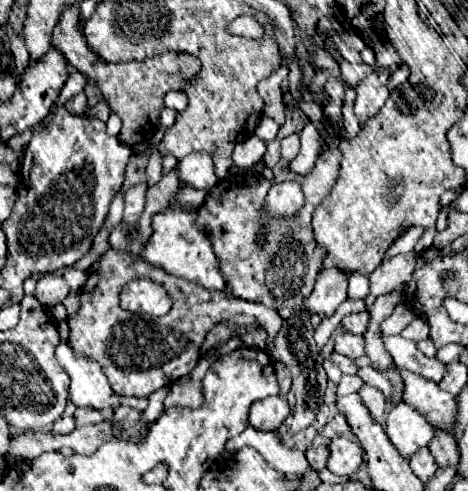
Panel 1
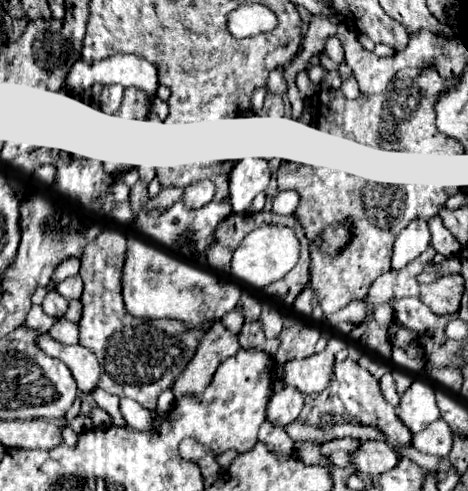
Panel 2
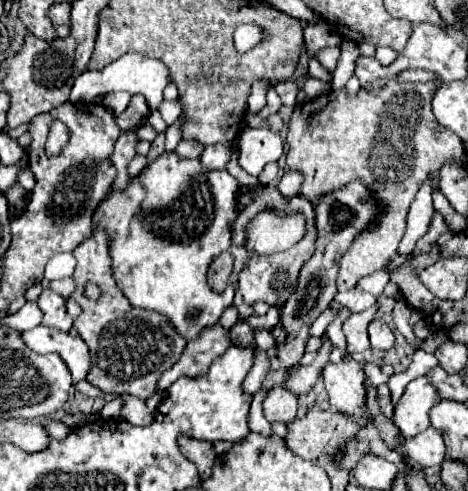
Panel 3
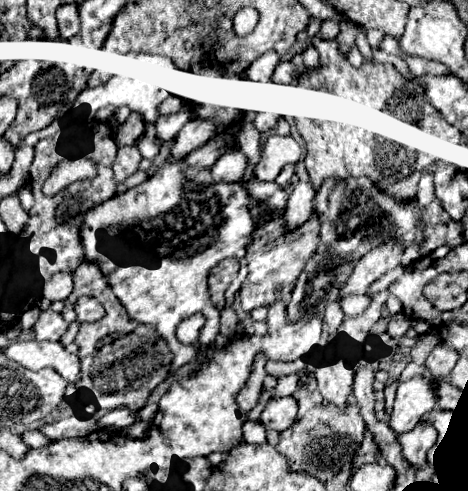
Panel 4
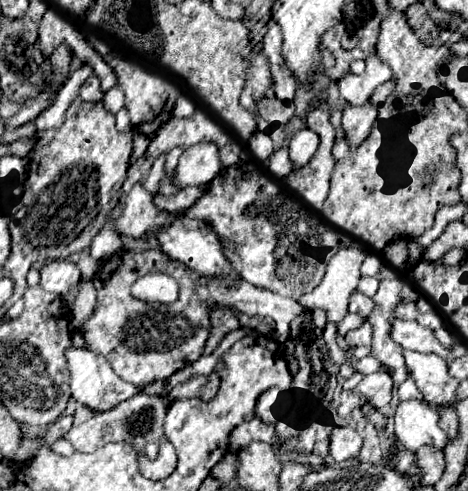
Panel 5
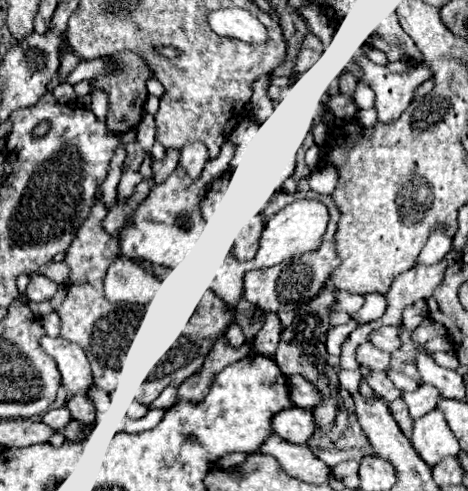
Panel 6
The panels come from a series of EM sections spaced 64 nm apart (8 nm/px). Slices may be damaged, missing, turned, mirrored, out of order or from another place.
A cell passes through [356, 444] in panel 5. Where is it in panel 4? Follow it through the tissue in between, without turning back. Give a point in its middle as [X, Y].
[372, 482]

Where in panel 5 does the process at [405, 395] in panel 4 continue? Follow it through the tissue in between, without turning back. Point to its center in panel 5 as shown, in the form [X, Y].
[417, 424]

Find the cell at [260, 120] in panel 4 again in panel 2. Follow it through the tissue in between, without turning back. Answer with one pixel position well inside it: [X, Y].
[276, 81]

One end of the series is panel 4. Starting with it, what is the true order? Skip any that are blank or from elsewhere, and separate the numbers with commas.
4, 3, 2, 6, 1, 5

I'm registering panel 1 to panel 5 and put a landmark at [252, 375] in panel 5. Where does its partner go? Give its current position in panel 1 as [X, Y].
[243, 386]

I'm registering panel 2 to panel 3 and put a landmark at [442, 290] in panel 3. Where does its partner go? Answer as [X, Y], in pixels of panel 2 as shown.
[436, 306]

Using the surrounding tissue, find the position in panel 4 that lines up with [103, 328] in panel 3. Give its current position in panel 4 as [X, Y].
[100, 343]

